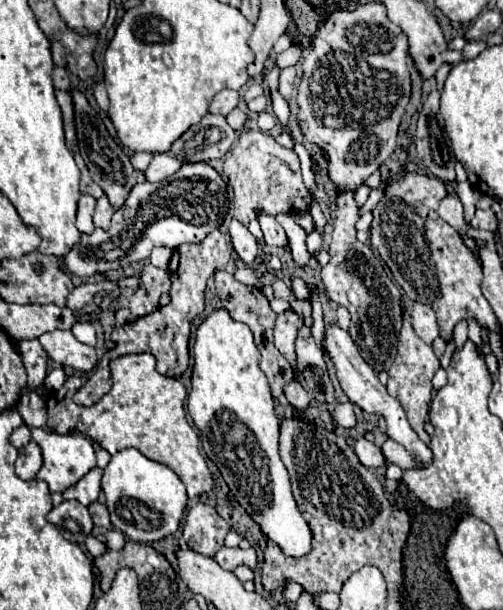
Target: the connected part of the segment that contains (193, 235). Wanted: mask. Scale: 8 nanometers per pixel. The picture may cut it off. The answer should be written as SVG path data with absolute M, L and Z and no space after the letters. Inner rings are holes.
M206 162L182 164L182 168L164 182L136 184L126 204L114 212L108 230L96 228L92 234L82 234L80 242L68 256L62 256L62 264L68 272L88 278L92 274L104 274L108 270L126 268L132 262L142 262L156 246L178 248L180 244L198 244L216 230L228 212L228 190L222 176ZM88 236L110 238L88 238Z

